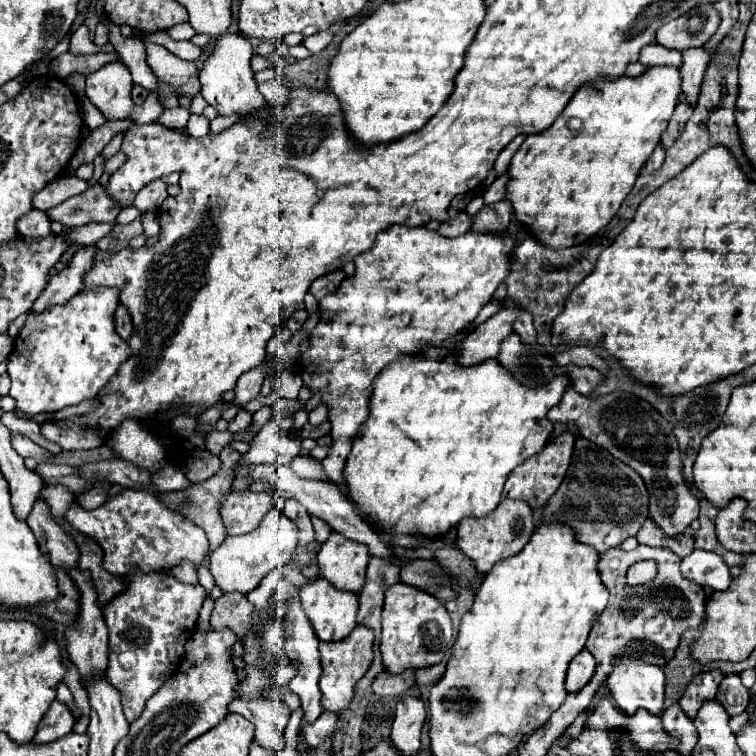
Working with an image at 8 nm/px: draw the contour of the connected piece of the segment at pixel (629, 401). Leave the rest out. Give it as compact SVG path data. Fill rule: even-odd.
M569 385L559 405L555 405L547 415L553 423L573 421L583 437L591 439L619 461L639 471L649 489L651 517L667 535L683 533L689 523L697 519L699 497L693 495L691 485L683 477L683 461L677 439L673 435L673 427L651 403L625 391L613 391L591 399L573 391L573 387Z

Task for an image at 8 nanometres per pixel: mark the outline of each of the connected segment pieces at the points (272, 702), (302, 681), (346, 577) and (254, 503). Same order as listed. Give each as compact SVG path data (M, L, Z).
M259 697L259 699L233 699L229 703L231 713L239 713L255 725L255 741L259 745L281 751L283 749L283 733L291 715L291 709L273 697Z
M295 589L291 593L289 599L283 601L283 609L285 609L285 631L287 631L287 639L285 639L285 653L291 659L291 665L297 669L297 675L291 679L289 689L293 693L299 695L301 699L301 707L305 709L305 717L301 721L303 723L313 723L321 713L321 691L319 691L319 677L321 677L321 659L319 659L319 637L315 635L315 631L311 629L311 623L305 615L305 611L301 609L301 601L299 601L299 589Z
M331 531L317 555L317 561L321 575L327 581L339 589L359 593L369 563L369 549L363 543L351 541L341 533Z
M229 491L221 503L221 517L229 535L243 535L253 531L265 513L273 507L273 499L269 493L253 493Z

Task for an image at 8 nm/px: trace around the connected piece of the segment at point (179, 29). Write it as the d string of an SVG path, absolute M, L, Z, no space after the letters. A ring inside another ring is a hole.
M183 23L183 25L177 25L177 27L171 27L169 31L167 31L173 39L191 39L193 35L195 35L195 31L193 31L193 27L189 25L189 23Z

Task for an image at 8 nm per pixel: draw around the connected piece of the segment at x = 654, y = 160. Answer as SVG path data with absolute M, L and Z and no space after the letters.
M659 145L659 147L655 147L655 151L651 153L649 161L645 163L645 171L657 171L657 169L661 167L663 159L665 159L665 151L663 151L663 147Z

